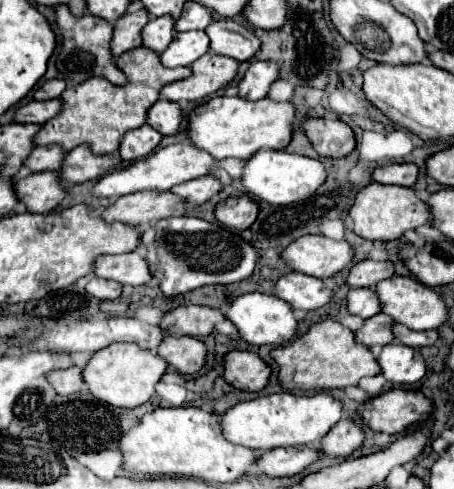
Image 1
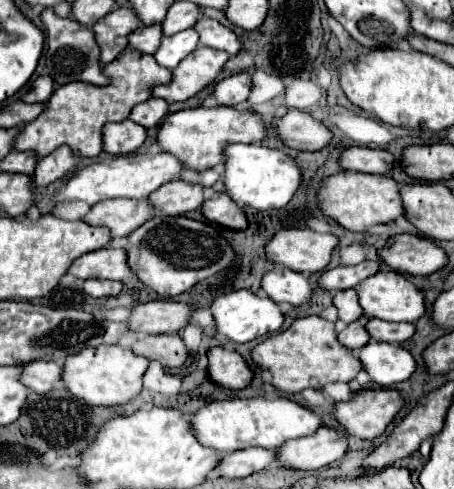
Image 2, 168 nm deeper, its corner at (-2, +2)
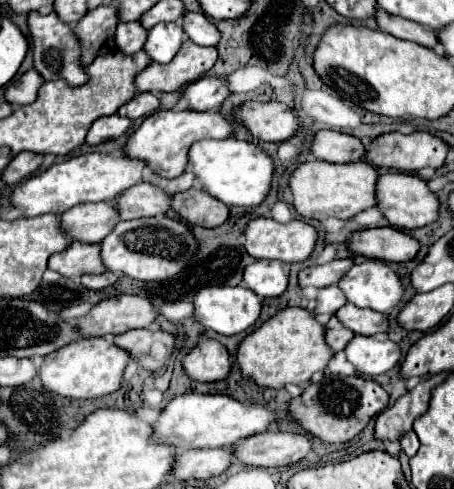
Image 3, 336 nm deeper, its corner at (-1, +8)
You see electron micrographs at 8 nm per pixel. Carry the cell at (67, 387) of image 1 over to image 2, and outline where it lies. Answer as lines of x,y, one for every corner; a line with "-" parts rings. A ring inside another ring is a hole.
30,362
22,366
20,382
36,394
46,394
60,384
60,368
62,366
56,362

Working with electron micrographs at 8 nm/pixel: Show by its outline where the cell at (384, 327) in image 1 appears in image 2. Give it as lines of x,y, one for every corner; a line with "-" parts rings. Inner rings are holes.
366,316
358,318
356,322
348,324
342,332
338,332
340,344
344,344
348,350
358,350
358,348
366,346
366,342
368,342
370,338
368,338
368,332
364,330
364,322
368,322

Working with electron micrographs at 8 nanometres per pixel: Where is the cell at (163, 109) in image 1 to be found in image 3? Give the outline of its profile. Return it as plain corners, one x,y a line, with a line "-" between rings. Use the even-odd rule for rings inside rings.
141,92
141,94
135,94
125,106
121,106
117,110
117,114
125,116
129,120
139,120
139,118
151,116
157,108
159,108
159,98
155,94

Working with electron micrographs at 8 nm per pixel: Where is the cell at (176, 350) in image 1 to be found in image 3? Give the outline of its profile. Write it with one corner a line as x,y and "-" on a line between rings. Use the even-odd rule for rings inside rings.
141,328
129,330
125,334
115,336
115,344
125,348
133,360
137,360
143,368
157,370
175,350
175,336
163,332
159,328

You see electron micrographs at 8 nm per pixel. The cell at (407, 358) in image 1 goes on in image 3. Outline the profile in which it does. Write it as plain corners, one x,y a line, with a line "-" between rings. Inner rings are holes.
355,336
347,344
345,354
363,376
385,374
401,360
401,348
389,338
377,336

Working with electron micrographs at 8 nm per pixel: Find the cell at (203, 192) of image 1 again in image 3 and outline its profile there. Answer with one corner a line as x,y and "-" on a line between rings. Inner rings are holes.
141,182
119,196
119,214
121,220
165,214
171,208
171,200
173,196
169,192
161,190
159,186

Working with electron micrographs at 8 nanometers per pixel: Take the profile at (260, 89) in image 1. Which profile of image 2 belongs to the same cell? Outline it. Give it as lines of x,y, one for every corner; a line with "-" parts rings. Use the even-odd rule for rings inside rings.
240,72
220,80
212,90
212,98
216,100
218,106
238,106
248,100
250,86
252,86
252,76

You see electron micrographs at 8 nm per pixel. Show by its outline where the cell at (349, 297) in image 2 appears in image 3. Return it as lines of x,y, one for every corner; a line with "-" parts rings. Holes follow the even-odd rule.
327,286
327,288
319,290
315,314
333,316
345,302
347,302
347,298
343,296
343,290
339,290
339,286

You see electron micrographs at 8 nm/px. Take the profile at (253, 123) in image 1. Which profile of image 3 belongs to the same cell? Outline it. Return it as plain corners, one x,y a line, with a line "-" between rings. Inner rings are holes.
159,110
143,120
143,124
129,136
125,154
147,160
147,164
163,178
177,178
187,168
187,152
191,144
205,138
229,138
233,124
219,112
191,112
191,110

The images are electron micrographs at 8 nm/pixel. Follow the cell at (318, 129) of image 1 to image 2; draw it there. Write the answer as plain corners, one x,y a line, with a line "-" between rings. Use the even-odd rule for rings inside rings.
288,110
284,116
274,118
274,130
282,144
294,150
320,150
332,140
332,132
316,118
300,110

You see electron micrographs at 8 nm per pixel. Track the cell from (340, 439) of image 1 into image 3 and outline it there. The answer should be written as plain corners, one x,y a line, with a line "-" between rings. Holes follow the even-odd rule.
265,432
249,436
235,444
235,458
247,466
291,466
313,452
313,442
309,434
293,432

